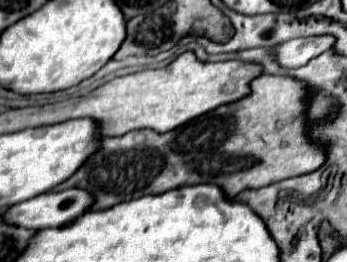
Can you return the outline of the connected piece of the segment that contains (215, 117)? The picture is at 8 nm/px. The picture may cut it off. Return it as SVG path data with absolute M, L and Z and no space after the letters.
M262 74L250 82L248 96L232 104L218 106L212 112L202 114L200 118L194 118L176 130L170 130L166 134L138 130L118 138L102 138L98 150L78 168L78 172L74 172L74 176L70 176L66 182L58 184L52 190L60 192L66 188L82 188L94 198L94 204L90 208L102 210L120 202L136 200L146 194L162 194L172 188L194 184L216 184L228 198L232 198L248 188L262 188L286 178L314 172L326 162L326 152L320 144L312 144L308 140L304 118L306 96L308 90L302 82L296 82L288 76Z

